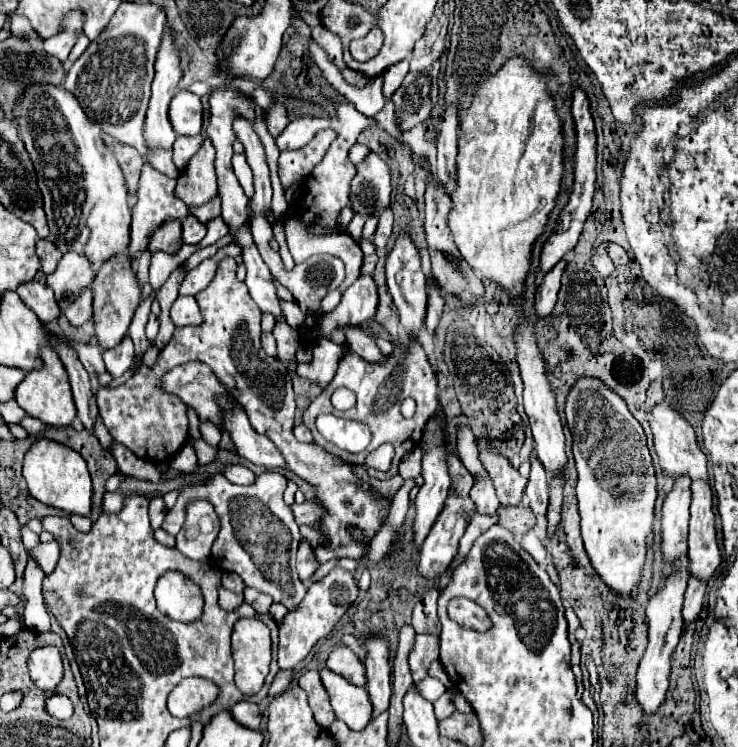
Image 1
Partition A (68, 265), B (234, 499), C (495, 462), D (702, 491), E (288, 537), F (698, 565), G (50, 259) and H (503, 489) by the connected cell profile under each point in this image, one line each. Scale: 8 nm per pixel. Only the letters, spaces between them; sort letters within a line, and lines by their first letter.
A
B E
C H
D F
G

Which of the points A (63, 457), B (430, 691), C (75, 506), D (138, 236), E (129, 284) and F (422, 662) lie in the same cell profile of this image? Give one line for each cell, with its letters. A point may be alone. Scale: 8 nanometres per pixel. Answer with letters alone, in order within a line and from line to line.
A C
B
D
E
F

